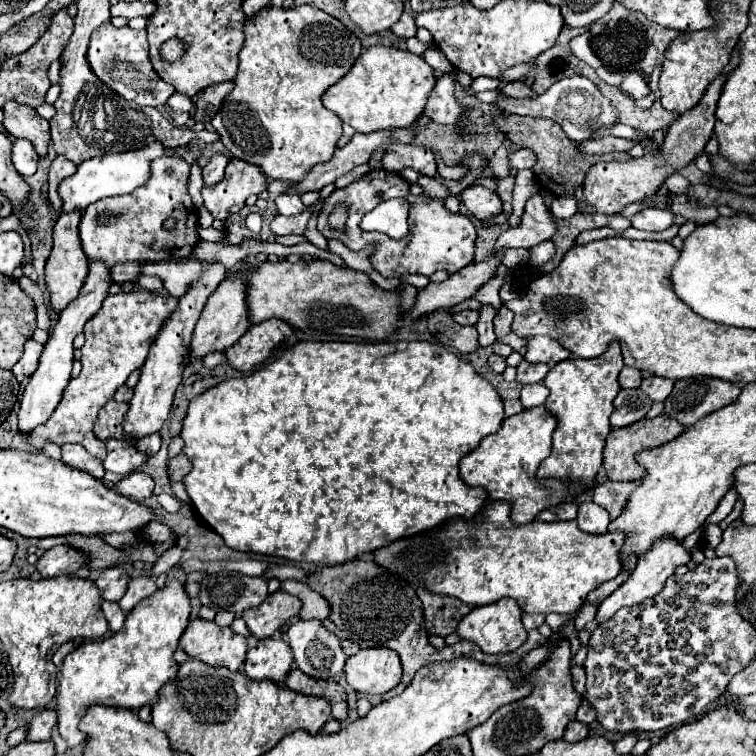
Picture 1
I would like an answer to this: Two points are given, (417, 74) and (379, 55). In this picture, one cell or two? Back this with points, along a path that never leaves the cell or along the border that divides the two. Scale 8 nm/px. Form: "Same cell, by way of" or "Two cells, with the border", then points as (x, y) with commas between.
Same cell, by way of (400, 64)

